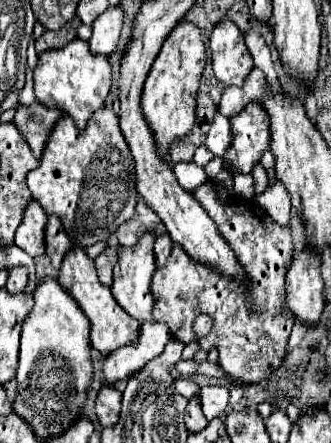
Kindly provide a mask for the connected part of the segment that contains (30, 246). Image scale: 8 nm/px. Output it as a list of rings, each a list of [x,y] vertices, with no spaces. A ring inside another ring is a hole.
[[[32,201],[24,213],[24,219],[16,231],[16,245],[26,251],[30,257],[40,257],[46,253],[44,245],[44,229],[46,229],[46,215],[42,207]]]

